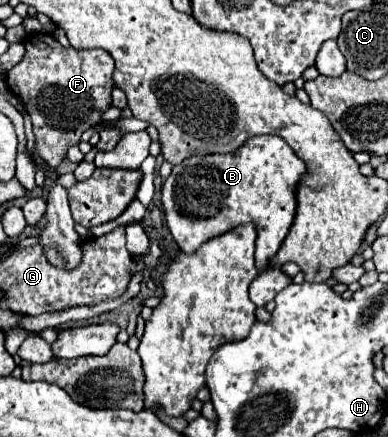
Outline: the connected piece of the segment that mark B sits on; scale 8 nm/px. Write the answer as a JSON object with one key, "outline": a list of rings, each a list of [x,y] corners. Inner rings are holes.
{"outline":[[[273,135],[251,137],[241,149],[227,155],[193,155],[175,165],[163,181],[161,207],[165,223],[179,249],[193,253],[211,237],[253,221],[259,233],[255,263],[257,269],[265,269],[289,233],[297,207],[297,185],[305,173],[305,163],[281,137]]]}

